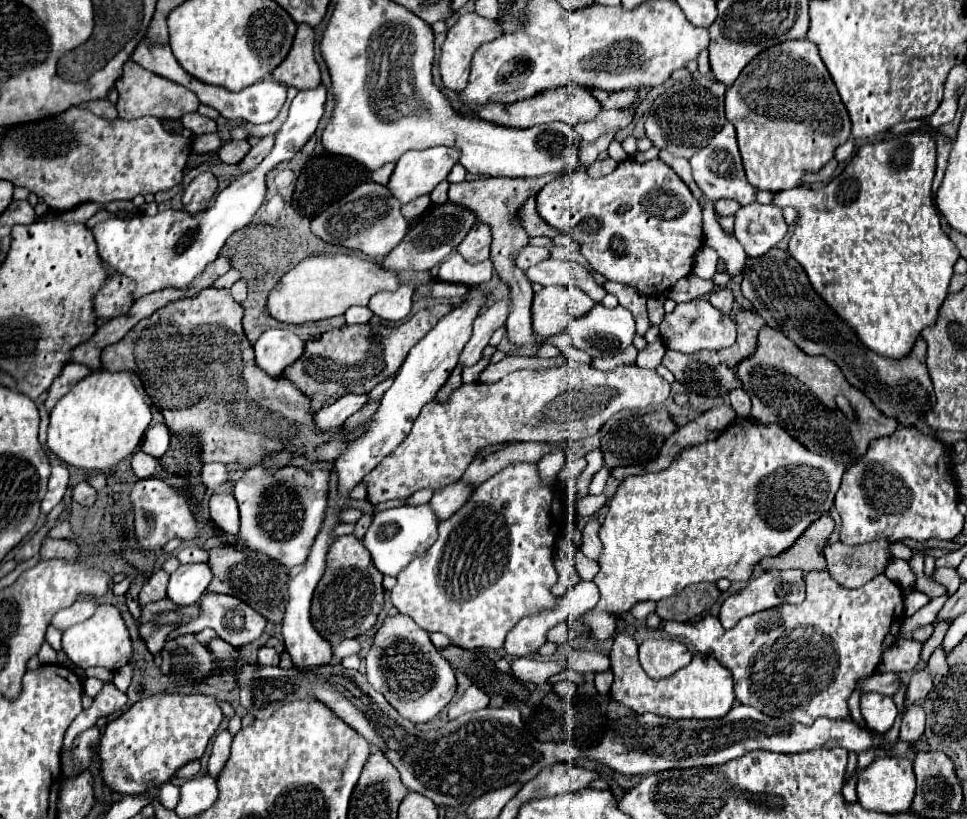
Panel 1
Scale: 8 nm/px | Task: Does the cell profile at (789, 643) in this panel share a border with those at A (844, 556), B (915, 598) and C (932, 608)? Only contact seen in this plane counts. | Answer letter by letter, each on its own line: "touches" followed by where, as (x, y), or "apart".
A: touches (850, 587)
B: touches (904, 605)
C: touches (901, 624)

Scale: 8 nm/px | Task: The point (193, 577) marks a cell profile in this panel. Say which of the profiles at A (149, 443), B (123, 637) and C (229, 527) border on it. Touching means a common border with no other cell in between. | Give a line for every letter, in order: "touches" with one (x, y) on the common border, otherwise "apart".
A: apart
B: apart
C: apart

